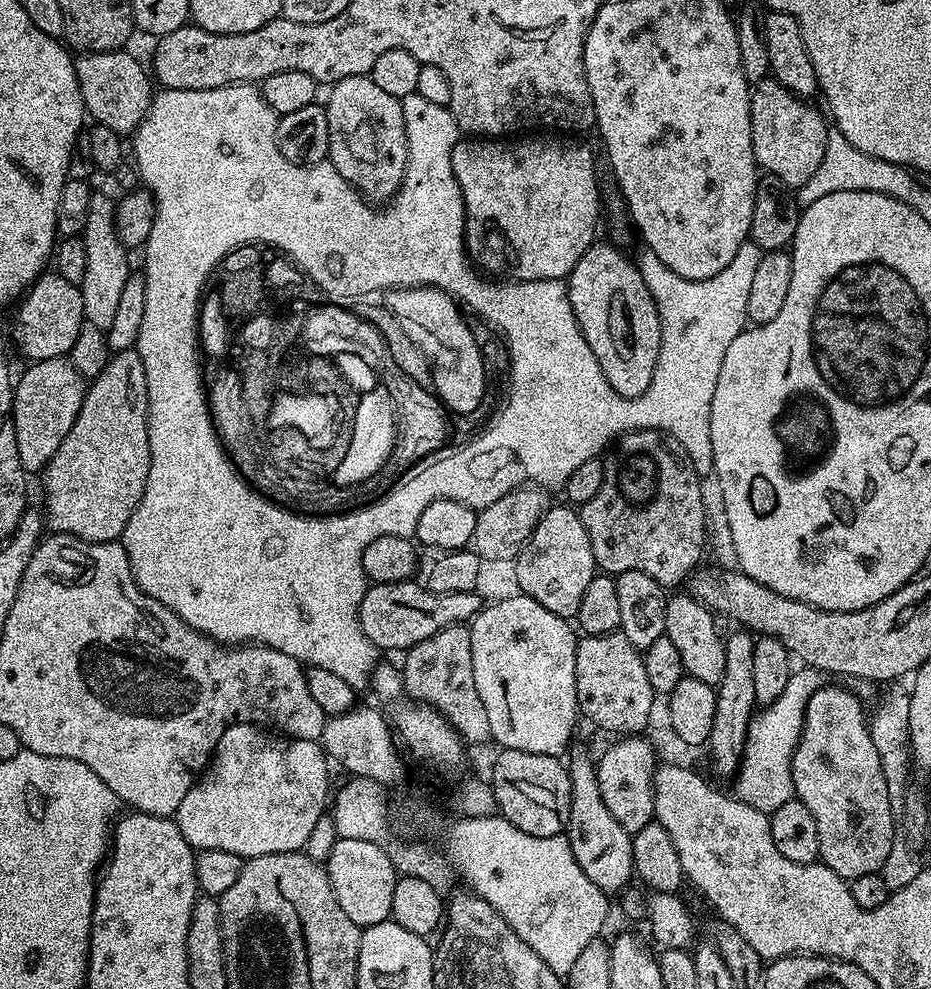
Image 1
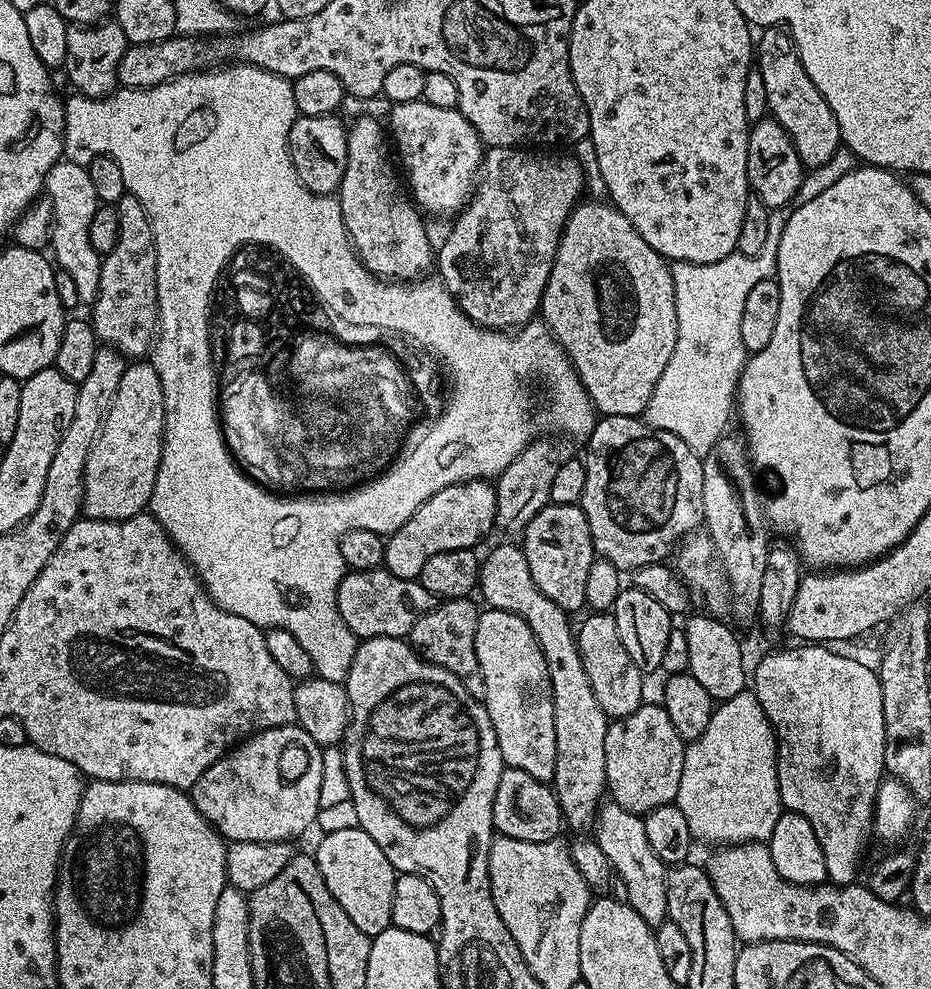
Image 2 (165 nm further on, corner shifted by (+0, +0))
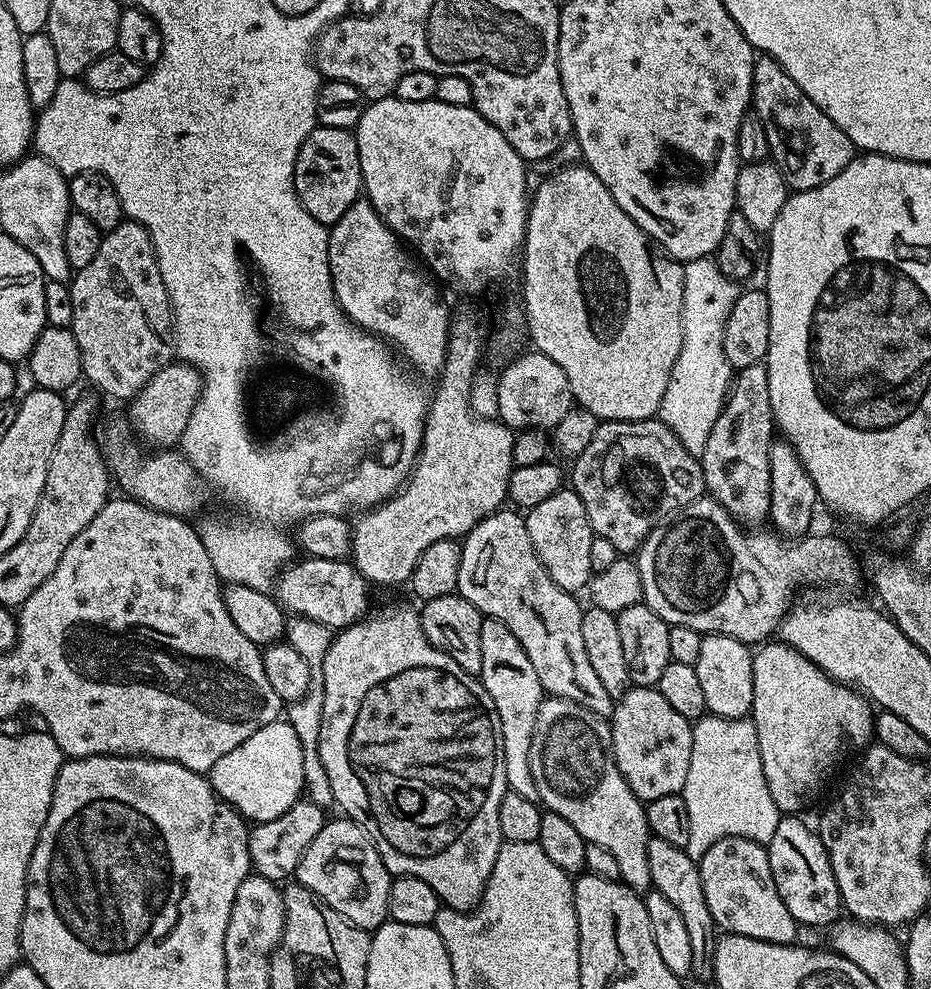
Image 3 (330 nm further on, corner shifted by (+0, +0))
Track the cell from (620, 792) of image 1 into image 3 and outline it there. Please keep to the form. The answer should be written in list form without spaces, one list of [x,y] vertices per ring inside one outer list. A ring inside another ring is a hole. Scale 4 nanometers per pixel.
[[[654,686],[629,688],[626,695],[615,701],[612,715],[612,745],[618,770],[626,778],[626,786],[642,801],[662,798],[665,794],[681,794],[690,770],[692,724]]]

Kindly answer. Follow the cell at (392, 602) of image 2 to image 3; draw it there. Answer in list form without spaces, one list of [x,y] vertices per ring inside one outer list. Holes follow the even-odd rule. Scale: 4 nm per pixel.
[[[308,556],[289,563],[281,571],[275,585],[274,596],[285,613],[296,618],[313,620],[333,630],[349,628],[369,615],[368,588],[370,581],[348,560],[331,560]]]

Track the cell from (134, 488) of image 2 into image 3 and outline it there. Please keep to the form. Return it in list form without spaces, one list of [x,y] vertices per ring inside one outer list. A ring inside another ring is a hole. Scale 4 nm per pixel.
[[[173,362],[166,365],[130,401],[132,416],[130,422],[137,433],[156,450],[172,450],[177,447],[186,430],[186,422],[194,414],[194,406],[198,406],[200,392],[204,382],[200,377],[200,369],[192,362]]]

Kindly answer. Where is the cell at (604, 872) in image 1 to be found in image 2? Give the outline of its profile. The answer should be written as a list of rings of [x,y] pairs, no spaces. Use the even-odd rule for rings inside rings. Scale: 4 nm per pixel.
[[[519,543],[500,544],[483,557],[480,566],[479,595],[484,595],[488,608],[506,610],[510,614],[518,614],[530,626],[534,638],[538,638],[538,646],[542,646],[542,654],[546,658],[546,666],[550,674],[550,686],[554,698],[554,734],[556,735],[556,778],[554,791],[560,804],[560,815],[576,834],[583,833],[583,828],[591,829],[596,823],[596,813],[600,811],[606,796],[606,730],[610,718],[598,706],[598,698],[594,698],[594,690],[590,690],[590,678],[586,678],[586,670],[582,666],[580,651],[576,645],[574,624],[571,624],[569,613],[563,612],[538,586],[534,586],[534,578],[530,578],[530,566],[526,566],[526,554]]]

